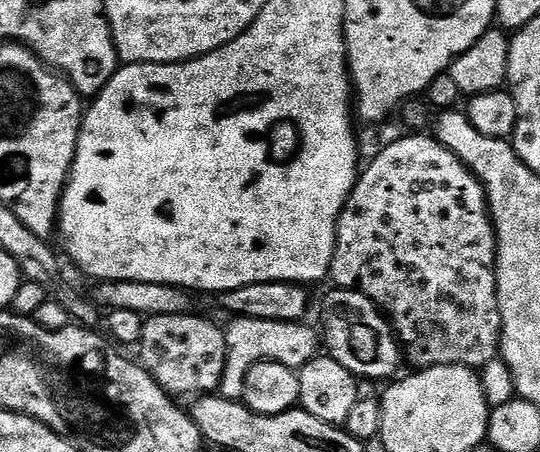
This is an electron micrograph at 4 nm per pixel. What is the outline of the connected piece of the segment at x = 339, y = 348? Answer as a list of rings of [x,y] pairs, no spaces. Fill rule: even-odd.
[[[348,288],[333,290],[325,300],[323,344],[329,347],[326,348],[328,355],[333,356],[339,366],[347,366],[347,370],[351,370],[351,374],[362,381],[388,381],[398,375],[397,367],[403,364],[403,353],[397,337],[393,335],[393,325],[362,292]]]

